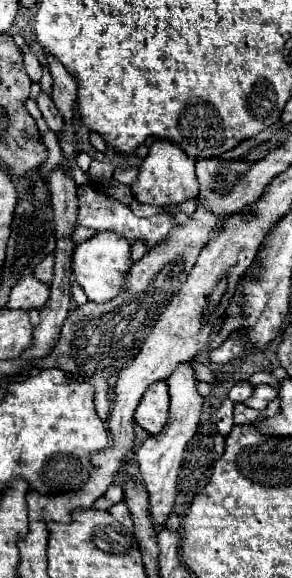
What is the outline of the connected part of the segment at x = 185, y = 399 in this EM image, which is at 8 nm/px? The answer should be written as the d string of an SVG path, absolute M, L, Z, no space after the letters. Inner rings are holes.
M188 363L180 365L170 379L166 381L170 387L170 415L164 425L164 429L158 435L148 437L142 447L138 449L138 465L140 473L148 491L148 503L150 503L150 517L154 525L154 533L160 533L168 521L168 515L174 511L174 501L176 501L176 481L178 481L178 471L182 463L184 449L188 441L194 437L198 429L198 417L202 409L202 397L196 391L196 375L188 367Z

